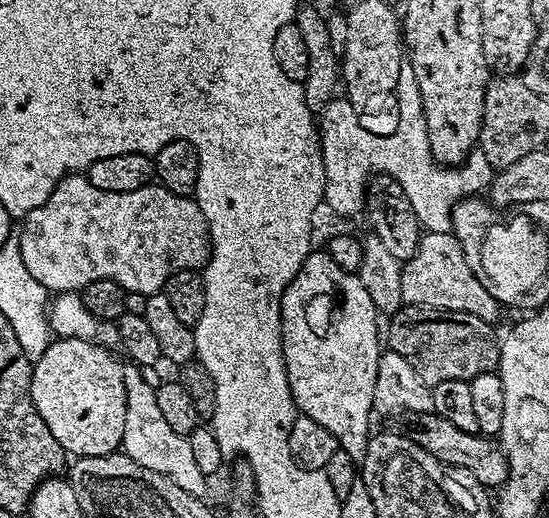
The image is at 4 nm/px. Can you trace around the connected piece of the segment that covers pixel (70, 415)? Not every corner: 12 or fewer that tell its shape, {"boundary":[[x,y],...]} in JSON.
{"boundary":[[57,338],[30,396],[70,455],[114,453],[125,371],[96,341]]}

